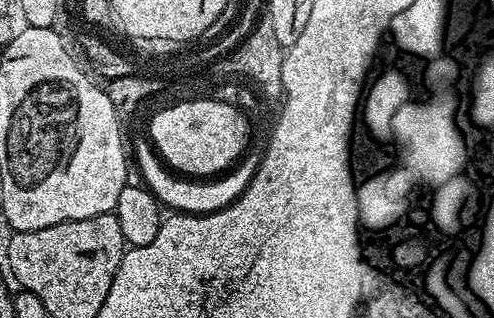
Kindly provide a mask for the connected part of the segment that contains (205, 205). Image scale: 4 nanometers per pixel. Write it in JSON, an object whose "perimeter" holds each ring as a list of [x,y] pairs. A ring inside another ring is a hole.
{"perimeter":[[[144,142],[136,152],[133,152],[133,160],[143,172],[144,178],[147,180],[147,188],[154,192],[166,207],[168,204],[171,210],[178,210],[183,214],[197,214],[226,208],[227,205],[232,204],[245,191],[248,182],[253,178],[255,171],[258,170],[260,157],[258,155],[244,155],[241,162],[236,163],[230,171],[220,175],[214,181],[214,183],[216,182],[215,186],[193,186],[194,181],[192,179],[180,178],[178,175],[172,174],[165,167],[164,161],[157,155],[154,147],[147,142]]]}

